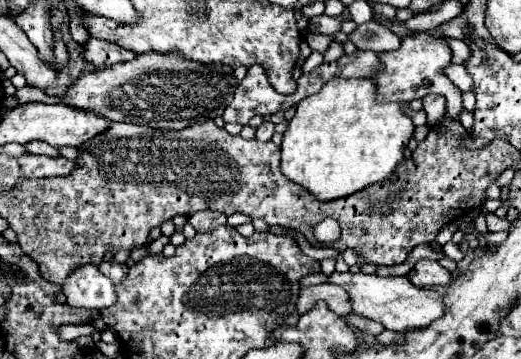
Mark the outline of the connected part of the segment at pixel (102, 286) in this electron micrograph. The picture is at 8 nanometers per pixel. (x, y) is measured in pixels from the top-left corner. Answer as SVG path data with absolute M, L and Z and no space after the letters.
M85 265L67 277L63 283L63 293L67 303L73 307L89 307L89 309L105 309L111 307L117 299L115 285L109 277L105 277L99 267Z

